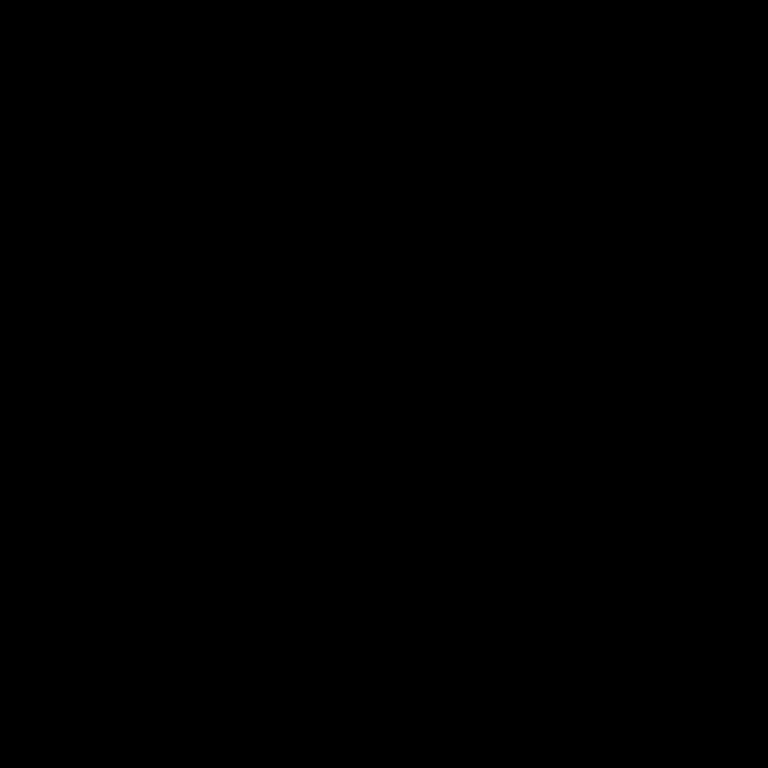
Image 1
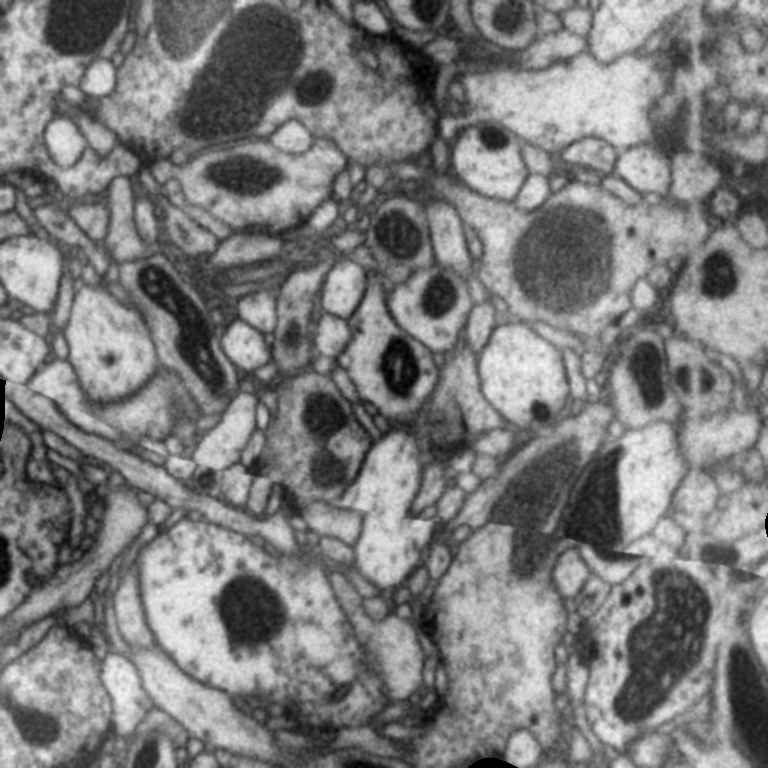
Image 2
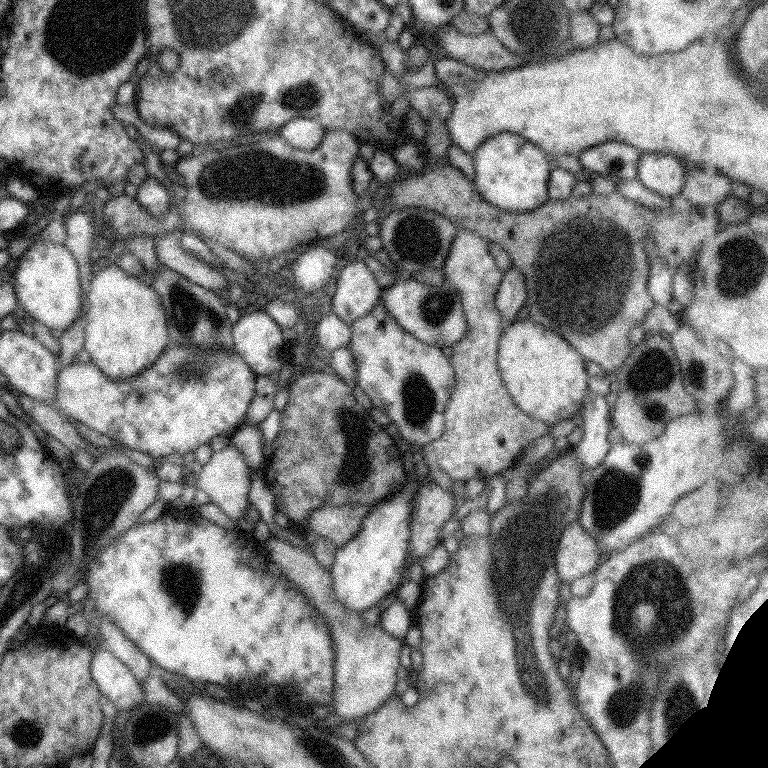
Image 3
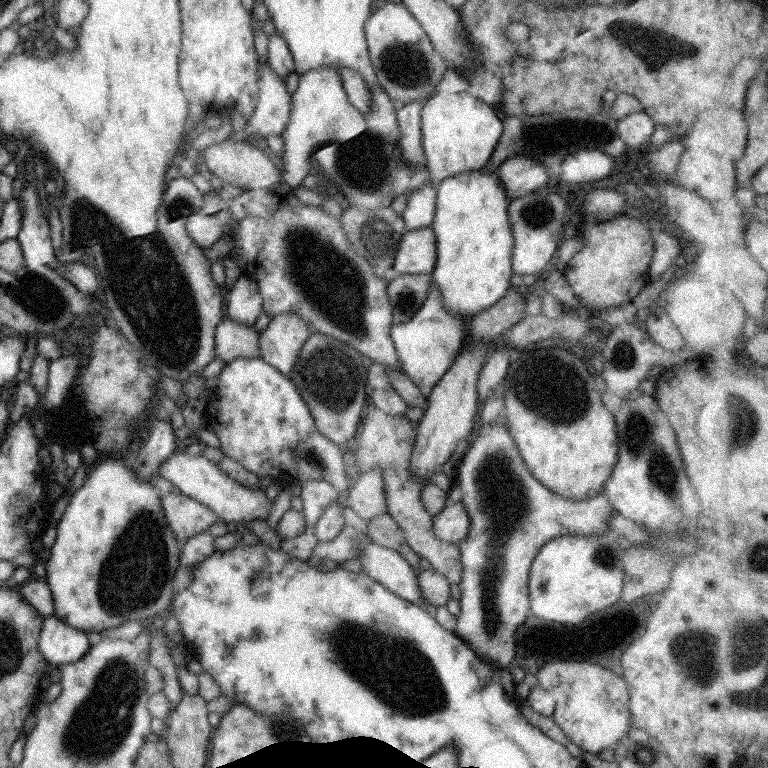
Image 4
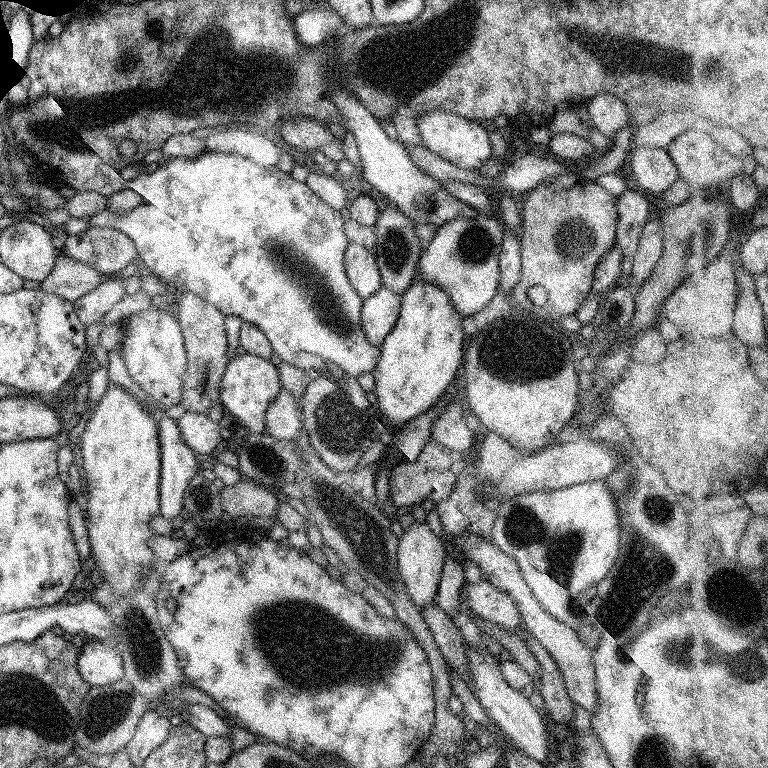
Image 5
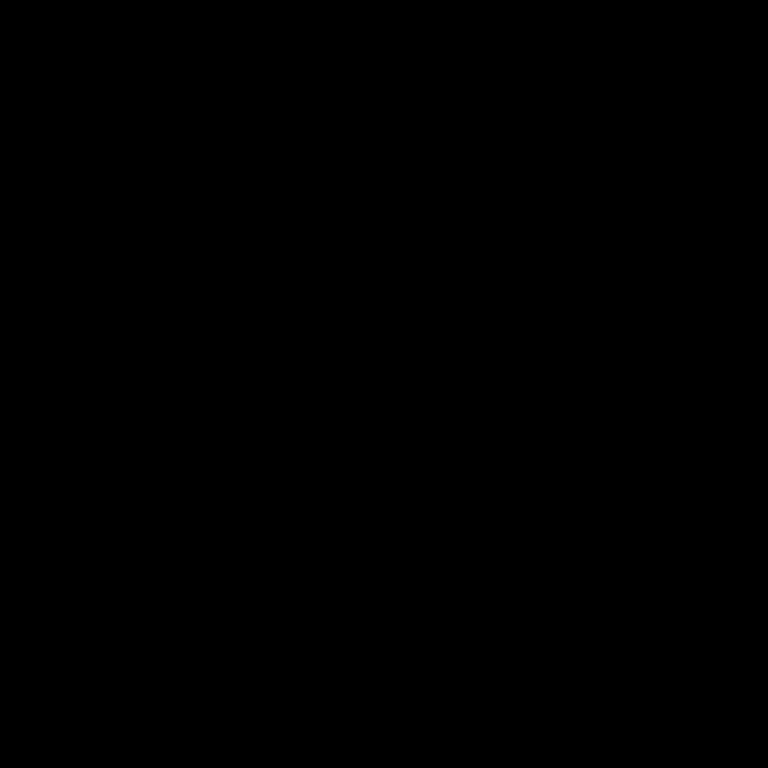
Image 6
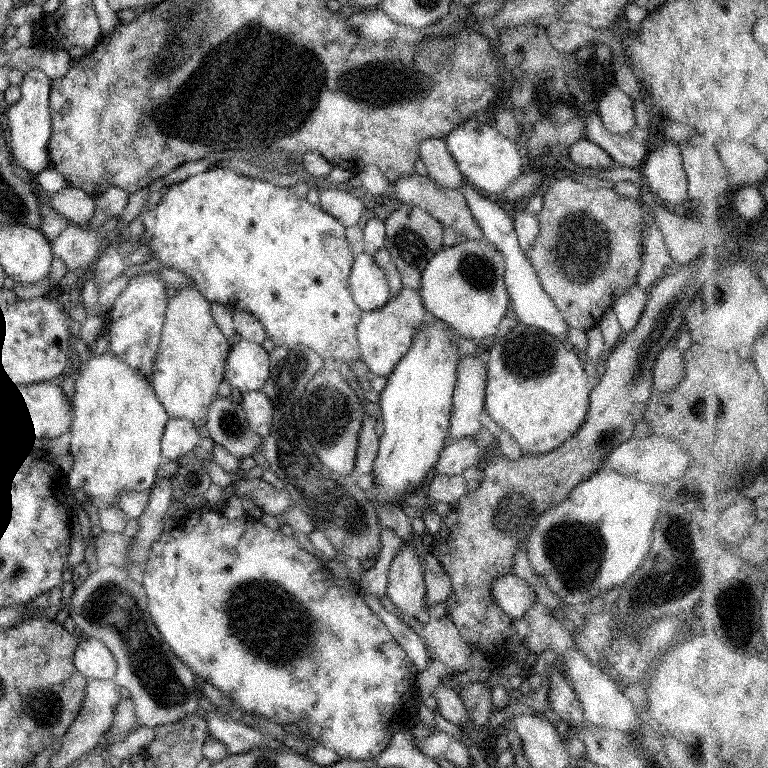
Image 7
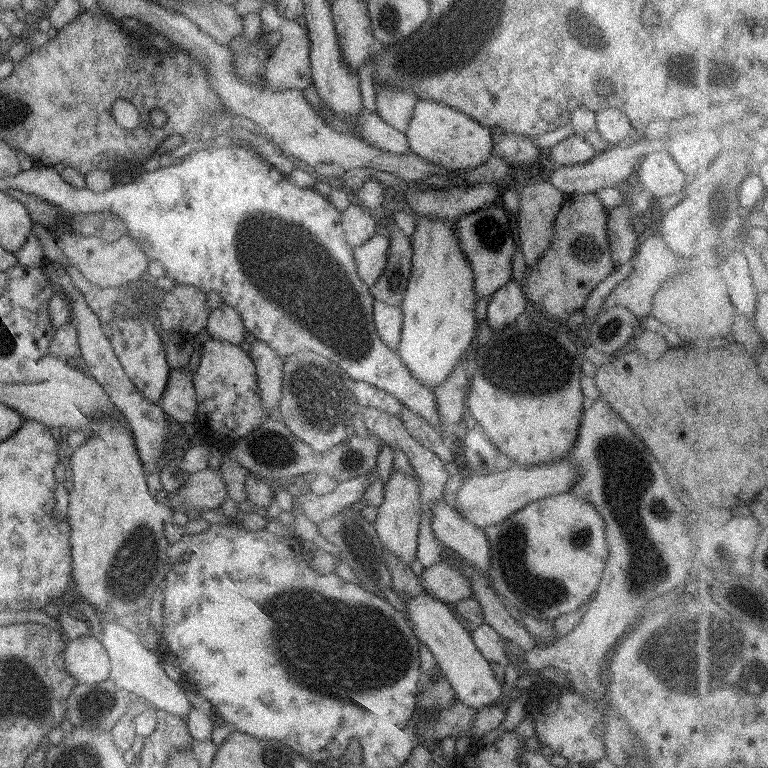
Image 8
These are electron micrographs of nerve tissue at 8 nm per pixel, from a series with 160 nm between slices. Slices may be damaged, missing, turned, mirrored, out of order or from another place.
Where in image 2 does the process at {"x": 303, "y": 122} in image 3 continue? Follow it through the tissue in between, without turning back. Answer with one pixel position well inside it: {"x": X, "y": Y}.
{"x": 291, "y": 137}

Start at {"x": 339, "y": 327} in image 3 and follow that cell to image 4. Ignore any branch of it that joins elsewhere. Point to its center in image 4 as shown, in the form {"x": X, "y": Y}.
{"x": 426, "y": 346}

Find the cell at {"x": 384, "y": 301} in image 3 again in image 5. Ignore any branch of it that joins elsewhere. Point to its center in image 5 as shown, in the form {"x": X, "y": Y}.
{"x": 462, "y": 259}

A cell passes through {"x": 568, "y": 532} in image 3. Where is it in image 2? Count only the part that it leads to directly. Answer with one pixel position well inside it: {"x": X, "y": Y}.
{"x": 570, "y": 573}

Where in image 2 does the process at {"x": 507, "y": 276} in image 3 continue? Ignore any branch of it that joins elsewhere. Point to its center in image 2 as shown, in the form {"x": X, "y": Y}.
{"x": 481, "y": 320}

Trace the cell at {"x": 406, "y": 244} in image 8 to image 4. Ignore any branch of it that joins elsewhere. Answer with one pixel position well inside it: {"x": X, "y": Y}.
{"x": 407, "y": 294}

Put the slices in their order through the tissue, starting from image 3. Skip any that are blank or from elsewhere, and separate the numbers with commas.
3, 2, 7, 5, 8, 4

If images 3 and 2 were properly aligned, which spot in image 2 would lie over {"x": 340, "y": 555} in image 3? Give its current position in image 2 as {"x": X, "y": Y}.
{"x": 354, "y": 559}

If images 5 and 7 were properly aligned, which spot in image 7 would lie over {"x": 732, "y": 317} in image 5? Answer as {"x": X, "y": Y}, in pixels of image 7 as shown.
{"x": 744, "y": 328}

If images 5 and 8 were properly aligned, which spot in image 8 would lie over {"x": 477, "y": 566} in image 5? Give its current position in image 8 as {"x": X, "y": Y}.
{"x": 457, "y": 547}

